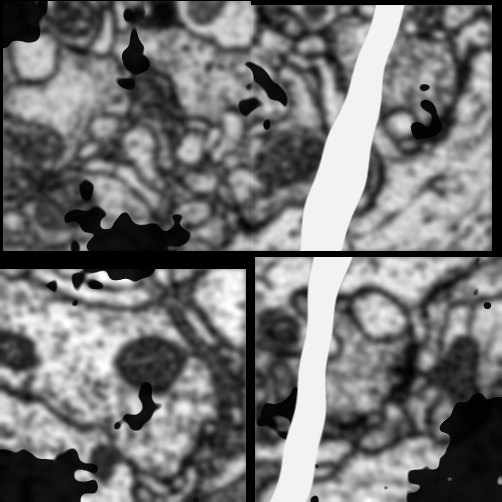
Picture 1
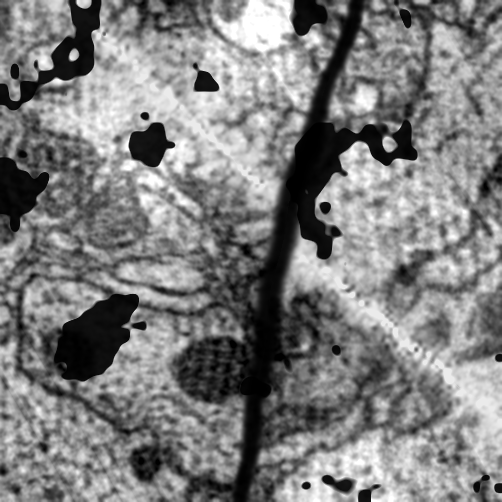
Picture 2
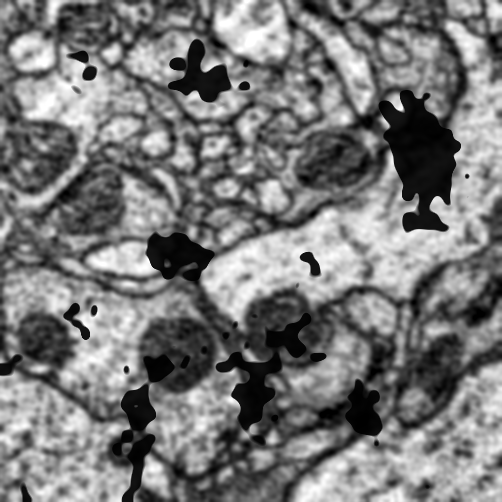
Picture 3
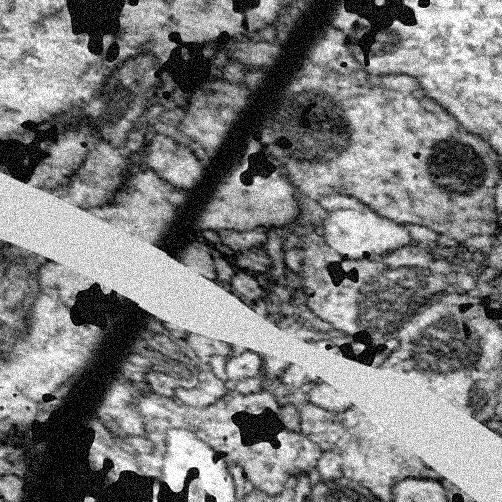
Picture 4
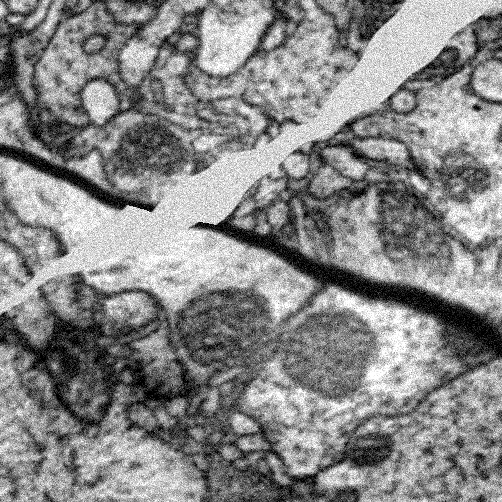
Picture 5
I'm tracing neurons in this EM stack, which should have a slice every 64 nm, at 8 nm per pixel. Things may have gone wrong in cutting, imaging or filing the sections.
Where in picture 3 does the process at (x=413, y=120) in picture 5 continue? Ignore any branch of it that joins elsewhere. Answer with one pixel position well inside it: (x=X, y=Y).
(x=27, y=158)

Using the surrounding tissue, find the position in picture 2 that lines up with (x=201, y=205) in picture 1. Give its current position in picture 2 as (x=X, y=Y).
(x=259, y=224)

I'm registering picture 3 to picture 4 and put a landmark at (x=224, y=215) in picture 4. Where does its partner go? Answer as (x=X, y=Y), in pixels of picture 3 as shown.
(x=259, y=250)

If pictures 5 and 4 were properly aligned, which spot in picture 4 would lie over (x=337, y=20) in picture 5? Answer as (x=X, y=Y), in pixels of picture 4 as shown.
(x=286, y=492)

